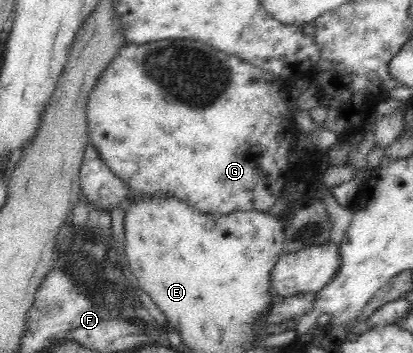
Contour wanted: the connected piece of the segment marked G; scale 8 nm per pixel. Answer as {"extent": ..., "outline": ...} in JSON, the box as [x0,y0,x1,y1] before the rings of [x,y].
{"extent":[86,39,300,215],"outline":[[[164,39],[164,41],[154,41],[154,43],[142,45],[126,43],[116,51],[116,57],[100,73],[88,95],[86,122],[89,143],[97,149],[101,155],[100,158],[104,160],[112,173],[122,180],[133,193],[139,193],[139,195],[164,193],[166,196],[178,197],[202,213],[226,215],[232,211],[268,212],[274,202],[280,198],[283,187],[289,179],[289,155],[293,152],[293,143],[297,141],[297,133],[300,131],[295,127],[294,122],[289,120],[286,102],[280,96],[280,89],[285,87],[286,82],[285,78],[272,75],[269,71],[246,63],[243,59],[236,59],[232,55],[216,51],[198,41]]]}

